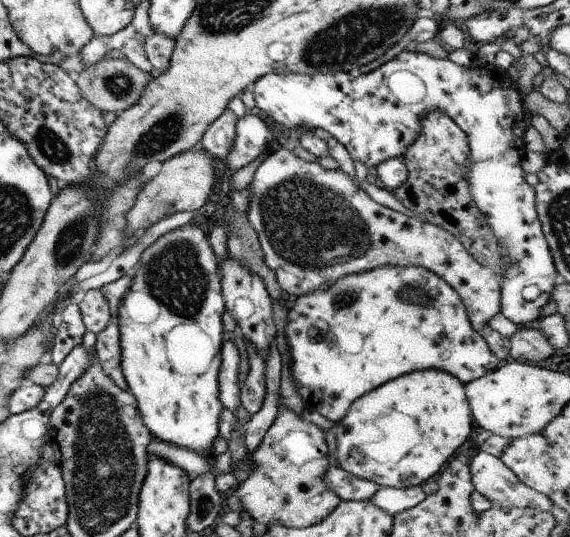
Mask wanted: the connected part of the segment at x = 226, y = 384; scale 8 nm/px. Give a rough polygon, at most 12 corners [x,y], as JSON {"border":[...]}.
{"border":[[221,344],[219,400],[233,412],[241,404],[240,354]]}

